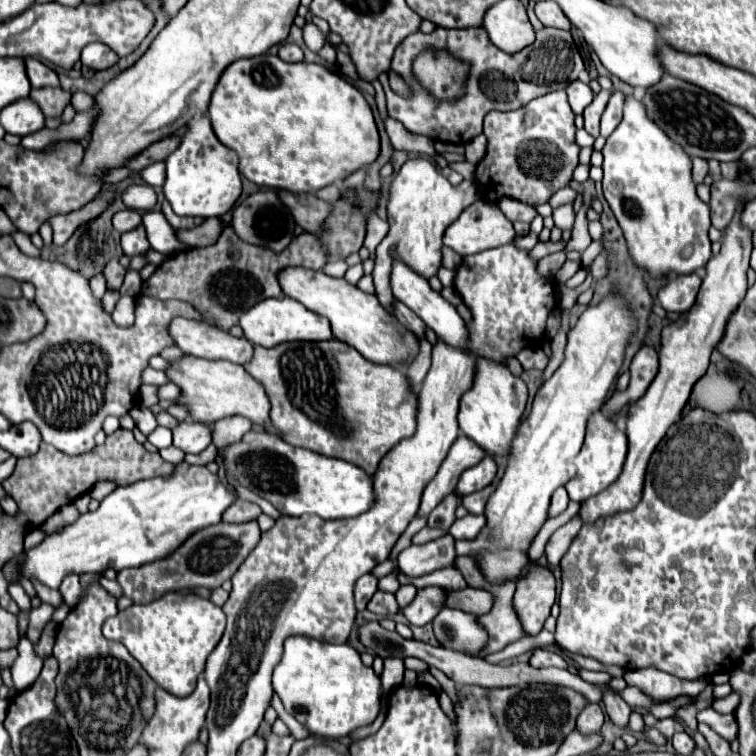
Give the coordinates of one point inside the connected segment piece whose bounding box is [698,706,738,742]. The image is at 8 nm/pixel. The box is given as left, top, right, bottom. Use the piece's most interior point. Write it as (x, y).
(726, 724)

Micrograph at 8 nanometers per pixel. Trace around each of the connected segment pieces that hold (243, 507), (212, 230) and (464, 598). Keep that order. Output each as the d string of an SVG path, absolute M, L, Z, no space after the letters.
M236 500L224 514L222 514L222 522L232 522L232 524L242 524L242 522L252 522L262 514L262 510L252 504L252 502L244 502L244 500Z
M208 218L200 228L194 230L184 230L184 232L176 232L180 236L182 242L186 242L188 246L210 246L214 244L214 240L220 236L222 222L218 218Z
M464 588L464 590L456 590L448 594L446 600L448 608L458 608L462 612L474 614L474 616L482 616L488 614L494 606L494 596L486 590L478 590L478 588Z

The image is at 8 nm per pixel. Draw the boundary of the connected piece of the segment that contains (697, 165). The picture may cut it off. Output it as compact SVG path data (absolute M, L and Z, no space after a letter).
M692 158L692 180L694 180L694 184L702 184L702 180L706 178L706 174L708 174L708 164L706 164L706 160L700 160L700 158Z

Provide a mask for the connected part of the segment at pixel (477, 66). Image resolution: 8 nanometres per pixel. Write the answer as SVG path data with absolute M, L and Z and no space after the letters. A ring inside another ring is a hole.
M436 28L432 34L416 32L408 36L400 44L400 48L396 48L390 68L402 74L414 86L414 96L410 100L394 96L394 92L388 86L388 74L384 72L380 76L380 82L386 92L388 116L400 120L412 134L422 134L432 140L450 144L466 144L478 134L482 134L482 120L488 112L514 110L526 106L530 100L544 96L552 90L564 90L584 70L584 62L568 30L540 28L536 30L534 44L522 48L520 52L506 54L488 42L484 28L462 28L462 30ZM426 50L446 50L450 56L468 64L468 76L464 80L464 96L456 100L440 100L420 84L420 80L412 70L412 64L416 56Z

